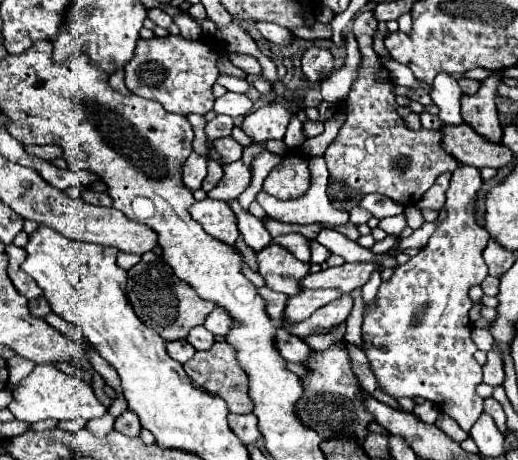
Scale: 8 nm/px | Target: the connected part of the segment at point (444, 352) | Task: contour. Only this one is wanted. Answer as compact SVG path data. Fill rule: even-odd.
M460 166L452 172L444 204L446 218L438 224L436 232L430 236L420 254L410 258L410 262L398 266L388 282L382 282L378 290L378 300L368 312L364 312L362 322L362 338L366 342L364 352L370 360L370 368L378 378L380 388L394 398L420 396L424 400L440 404L444 412L454 418L466 432L482 414L484 404L484 398L476 394L476 386L482 382L482 366L474 360L476 346L470 338L472 326L468 318L468 312L472 308L468 288L474 284L482 284L482 280L488 276L488 266L482 258L482 252L490 240L490 234L476 222L474 206L480 186L482 178L478 168Z

